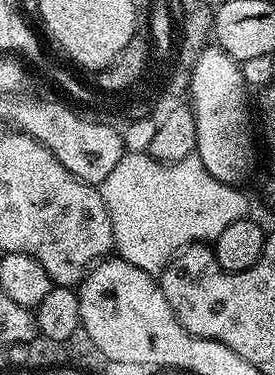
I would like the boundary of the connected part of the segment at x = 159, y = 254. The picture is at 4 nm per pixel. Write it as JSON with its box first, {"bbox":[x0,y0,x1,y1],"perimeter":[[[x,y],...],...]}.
{"bbox":[97,151,248,274],"perimeter":[[[124,151],[117,166],[113,166],[109,173],[109,178],[105,178],[97,187],[113,226],[114,251],[118,259],[137,266],[137,270],[152,274],[162,274],[167,269],[167,263],[188,244],[213,242],[221,230],[225,230],[225,226],[248,215],[247,200],[238,192],[240,189],[213,178],[213,174],[205,170],[203,163],[194,154],[172,164],[163,164],[147,152]]]}

